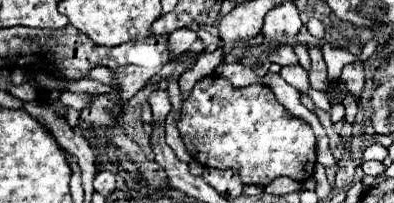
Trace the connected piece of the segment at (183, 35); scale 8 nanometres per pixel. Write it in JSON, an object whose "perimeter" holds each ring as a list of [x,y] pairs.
{"perimeter":[[[178,29],[174,33],[168,35],[170,37],[170,45],[172,45],[172,51],[174,51],[174,57],[190,51],[192,43],[196,41],[196,31],[190,31],[190,29]]]}

